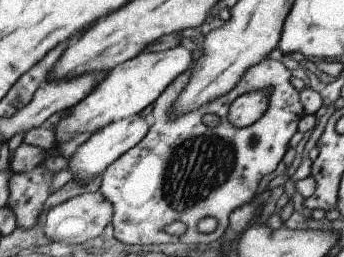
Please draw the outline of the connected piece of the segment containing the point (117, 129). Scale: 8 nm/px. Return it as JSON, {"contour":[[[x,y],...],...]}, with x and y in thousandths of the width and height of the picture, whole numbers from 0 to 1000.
{"contour":[[[407,440],[387,444],[387,451],[331,471],[311,482],[302,498],[279,506],[224,584],[209,615],[198,619],[198,658],[221,669],[209,696],[221,696],[235,712],[256,708],[276,685],[302,669],[305,654],[349,607],[366,584],[401,560],[413,533],[430,514],[436,490],[433,451],[410,451]]]}

